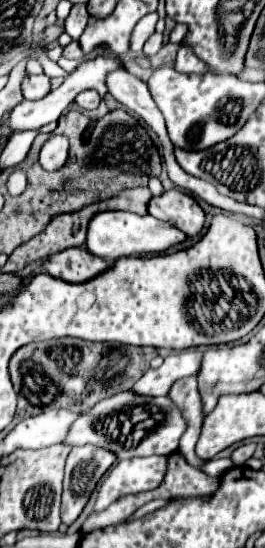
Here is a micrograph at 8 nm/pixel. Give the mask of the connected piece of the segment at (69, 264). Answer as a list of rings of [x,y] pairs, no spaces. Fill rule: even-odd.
[[[78,247],[60,251],[46,259],[44,269],[62,281],[68,283],[84,283],[92,277],[98,277],[102,271],[110,269],[112,265],[88,251],[80,251]]]

